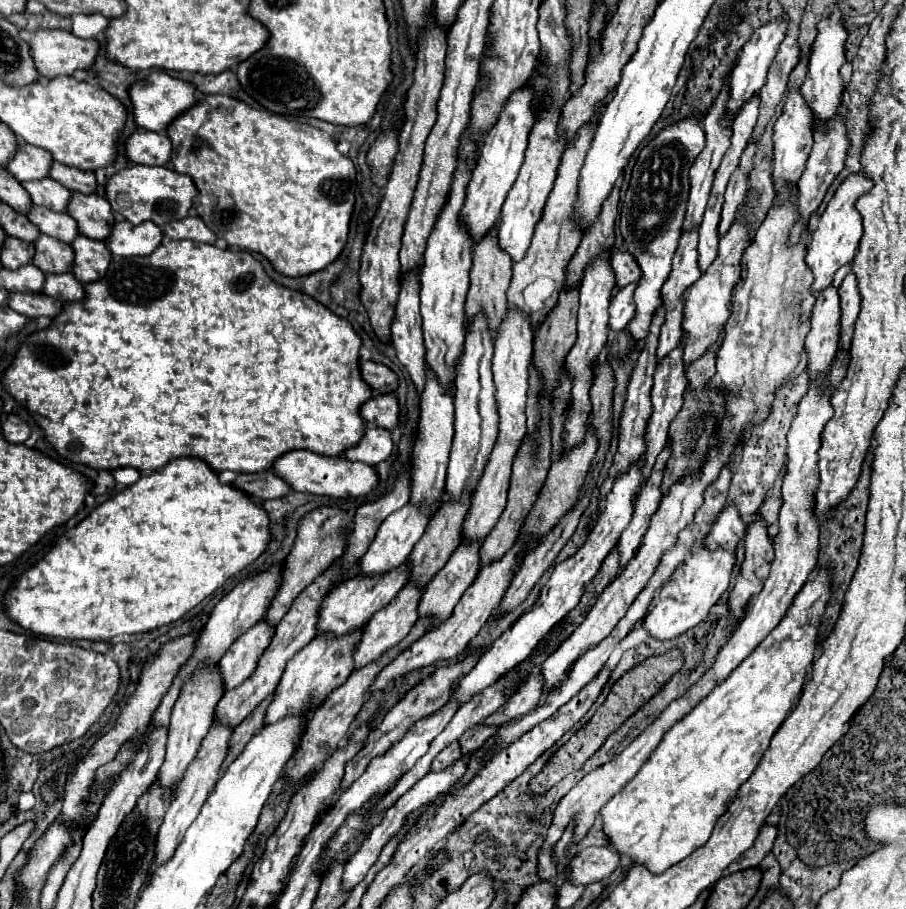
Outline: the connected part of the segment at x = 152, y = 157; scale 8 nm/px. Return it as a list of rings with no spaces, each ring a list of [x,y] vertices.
[[[138,130],[126,142],[126,156],[134,164],[168,166],[172,156],[172,144],[170,144],[170,138],[162,132]]]

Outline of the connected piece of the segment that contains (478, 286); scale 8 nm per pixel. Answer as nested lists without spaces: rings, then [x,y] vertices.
[[[492,230],[482,240],[478,240],[472,258],[474,258],[474,266],[470,272],[470,290],[466,296],[466,316],[474,316],[474,312],[486,312],[486,316],[490,316],[490,324],[494,324],[494,336],[496,336],[496,328],[502,322],[508,306],[506,290],[512,278],[512,258],[506,254],[506,250],[500,248],[496,230]]]

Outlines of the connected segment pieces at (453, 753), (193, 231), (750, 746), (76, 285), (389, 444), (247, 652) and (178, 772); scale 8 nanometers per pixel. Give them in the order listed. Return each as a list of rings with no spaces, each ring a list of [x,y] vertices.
[[[458,742],[456,744],[450,744],[448,748],[444,748],[434,760],[432,760],[432,770],[446,770],[454,764],[454,760],[458,760],[462,754],[460,754],[460,746]]]
[[[188,216],[186,220],[178,220],[174,224],[166,224],[164,236],[170,240],[194,240],[194,242],[208,242],[214,244],[218,236],[200,220],[200,216]]]
[[[828,568],[818,570],[818,574],[814,574],[812,580],[808,580],[800,590],[794,606],[788,610],[782,622],[764,638],[760,648],[756,648],[722,684],[718,684],[718,688],[714,688],[714,692],[710,692],[710,696],[706,696],[706,700],[702,700],[702,704],[698,704],[698,708],[694,708],[686,720],[670,728],[654,756],[650,756],[648,764],[642,766],[642,772],[638,772],[638,776],[634,776],[634,780],[630,780],[630,784],[626,784],[626,788],[614,796],[606,808],[602,808],[600,814],[604,820],[604,832],[610,836],[610,842],[622,856],[626,854],[632,858],[632,862],[646,864],[650,866],[650,872],[662,874],[670,866],[690,856],[694,848],[702,846],[710,838],[718,816],[726,812],[728,804],[736,798],[738,788],[760,764],[774,732],[780,728],[802,692],[808,666],[814,662],[818,648],[822,616],[830,602],[830,584],[832,576]]]
[[[66,272],[62,276],[46,276],[46,284],[44,284],[44,292],[48,296],[54,296],[56,300],[66,302],[80,302],[86,298],[84,292],[84,284],[76,280],[74,274]]]
[[[368,428],[364,438],[358,442],[358,446],[350,448],[350,452],[344,452],[348,460],[358,460],[370,466],[376,466],[392,456],[394,440],[392,432],[386,428]]]
[[[260,620],[250,632],[244,632],[232,646],[230,652],[218,662],[218,674],[224,690],[232,690],[240,686],[256,668],[258,658],[266,650],[274,636],[274,628]]]
[[[214,668],[210,672],[198,672],[198,680],[182,688],[182,696],[176,700],[172,710],[172,720],[168,728],[168,750],[166,760],[158,774],[158,784],[168,790],[176,790],[180,780],[184,778],[188,766],[194,762],[204,736],[210,730],[210,712],[214,712],[214,704],[222,698],[222,688],[218,688],[218,680],[214,680]]]

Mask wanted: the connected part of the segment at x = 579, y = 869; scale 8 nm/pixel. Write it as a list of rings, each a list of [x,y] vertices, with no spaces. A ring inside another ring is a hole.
[[[580,848],[572,860],[572,884],[592,884],[602,878],[608,878],[620,866],[620,856],[614,848]]]

